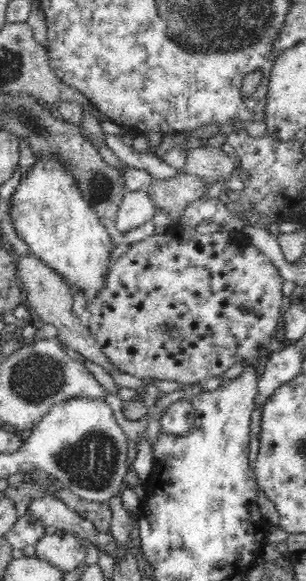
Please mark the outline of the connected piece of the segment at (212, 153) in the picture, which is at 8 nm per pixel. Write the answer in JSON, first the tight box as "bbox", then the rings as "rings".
{"bbox":[184,146,239,185],"rings":[[[200,146],[190,149],[185,160],[184,172],[196,176],[202,183],[212,185],[220,180],[228,180],[239,165],[220,148]]]}

